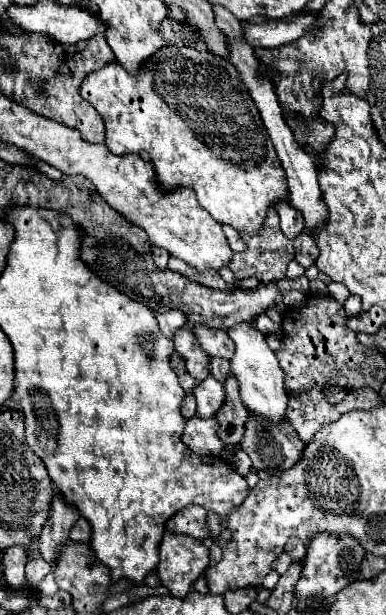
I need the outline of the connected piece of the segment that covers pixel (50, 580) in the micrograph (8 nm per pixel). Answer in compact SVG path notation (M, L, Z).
M53 572L48 573L42 580L38 583L37 589L45 595L53 595L55 591L59 590L58 585L55 583L55 578Z

